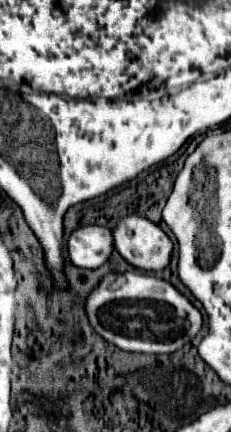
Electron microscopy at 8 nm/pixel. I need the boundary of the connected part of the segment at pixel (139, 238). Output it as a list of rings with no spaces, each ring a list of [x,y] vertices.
[[[141,215],[121,217],[113,227],[113,243],[127,263],[143,271],[167,267],[173,249],[163,229]]]

